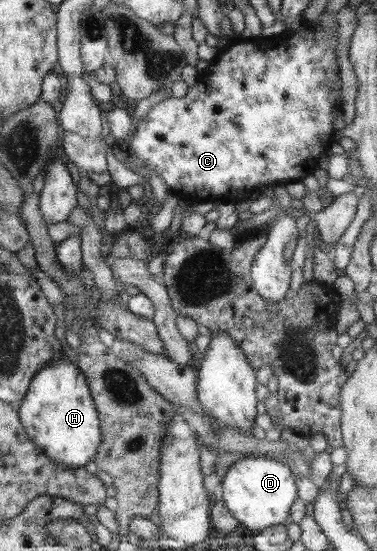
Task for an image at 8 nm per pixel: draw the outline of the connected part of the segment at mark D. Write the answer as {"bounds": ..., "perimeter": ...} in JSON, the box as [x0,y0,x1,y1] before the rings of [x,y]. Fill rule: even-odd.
{"bounds":[221,457,295,533],"perimeter":[[[243,457],[228,466],[221,480],[221,498],[229,513],[248,533],[285,523],[289,505],[295,499],[295,483],[288,466],[282,462],[261,457]]]}

